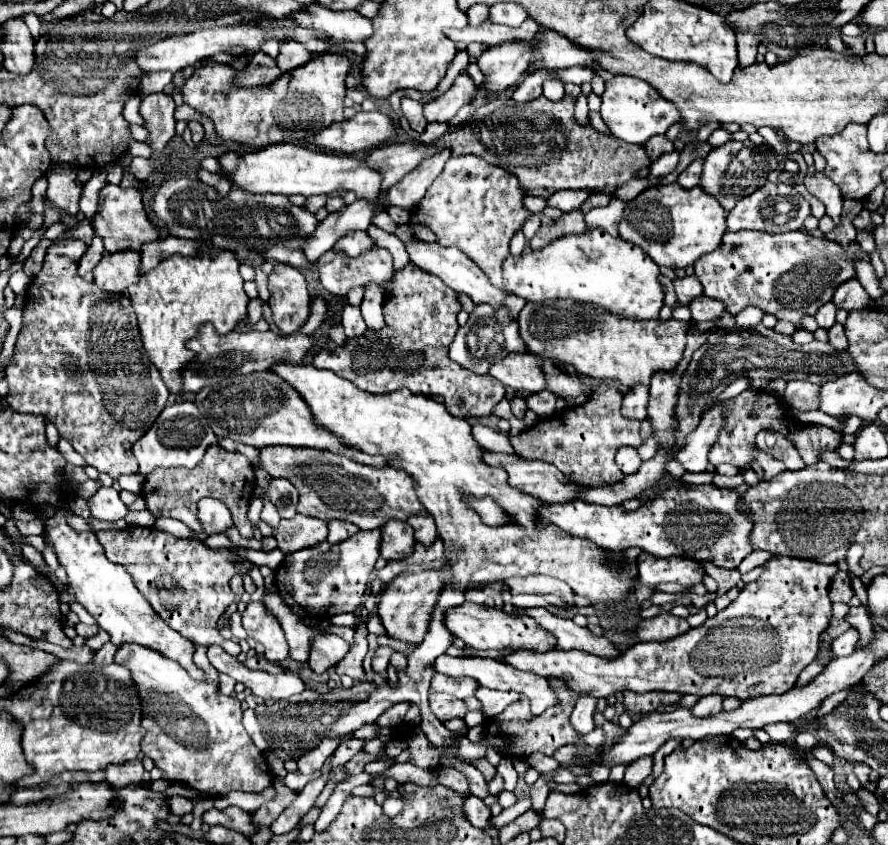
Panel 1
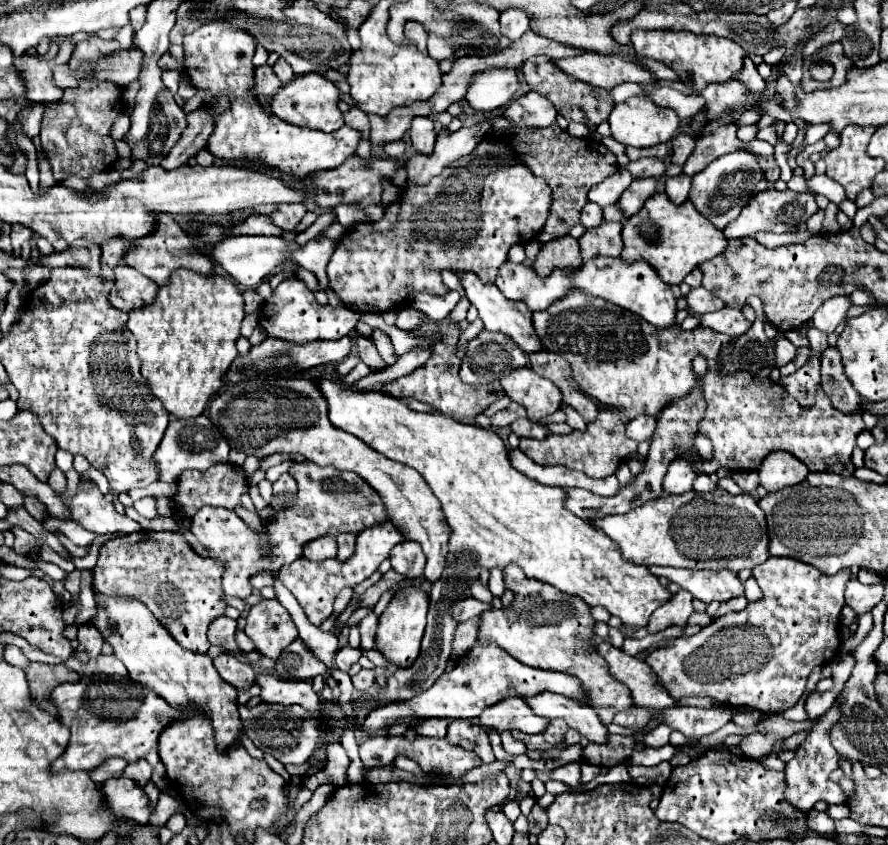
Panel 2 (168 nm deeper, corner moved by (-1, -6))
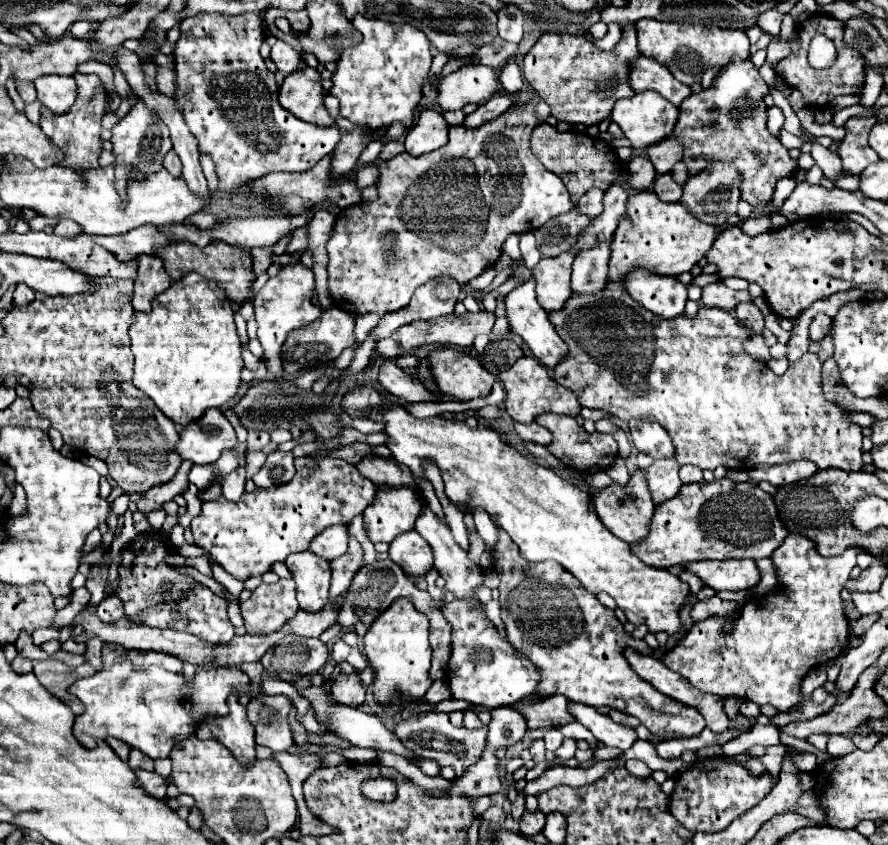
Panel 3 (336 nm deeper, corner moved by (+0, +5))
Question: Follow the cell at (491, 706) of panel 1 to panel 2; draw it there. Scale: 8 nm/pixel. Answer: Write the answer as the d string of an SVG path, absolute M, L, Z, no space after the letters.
M511 697L487 707L479 717L479 725L495 731L521 731L533 735L545 731L549 719L533 715L531 707L521 697Z

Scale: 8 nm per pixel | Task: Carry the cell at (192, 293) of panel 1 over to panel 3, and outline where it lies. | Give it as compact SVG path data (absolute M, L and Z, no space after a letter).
M188 272L180 280L172 282L172 286L152 300L150 312L134 312L134 320L130 324L130 340L134 362L134 386L148 394L154 404L176 424L188 424L188 420L198 420L206 408L226 406L230 398L236 394L240 386L240 338L234 324L232 302L226 292L206 280L196 272Z

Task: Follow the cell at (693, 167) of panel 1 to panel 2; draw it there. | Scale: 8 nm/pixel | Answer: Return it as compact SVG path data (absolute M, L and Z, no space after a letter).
M679 175L679 177L667 177L665 181L665 195L669 197L669 201L681 205L687 201L691 189L691 177L687 175Z

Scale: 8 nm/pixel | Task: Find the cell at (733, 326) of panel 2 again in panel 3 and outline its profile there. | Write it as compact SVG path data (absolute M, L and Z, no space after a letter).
M742 302L734 308L734 316L752 332L762 332L764 328L764 316L762 312L754 306L754 302Z

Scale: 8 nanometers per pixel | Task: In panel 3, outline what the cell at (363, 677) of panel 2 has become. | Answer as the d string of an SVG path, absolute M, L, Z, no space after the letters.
M338 674L332 686L332 700L340 700L348 706L358 706L366 700L366 686L360 682L360 674Z

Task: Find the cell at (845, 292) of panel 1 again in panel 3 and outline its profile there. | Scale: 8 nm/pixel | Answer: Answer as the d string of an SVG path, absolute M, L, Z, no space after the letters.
M816 314L816 318L810 324L810 338L812 340L822 340L828 334L830 324L832 324L832 318L828 314Z

